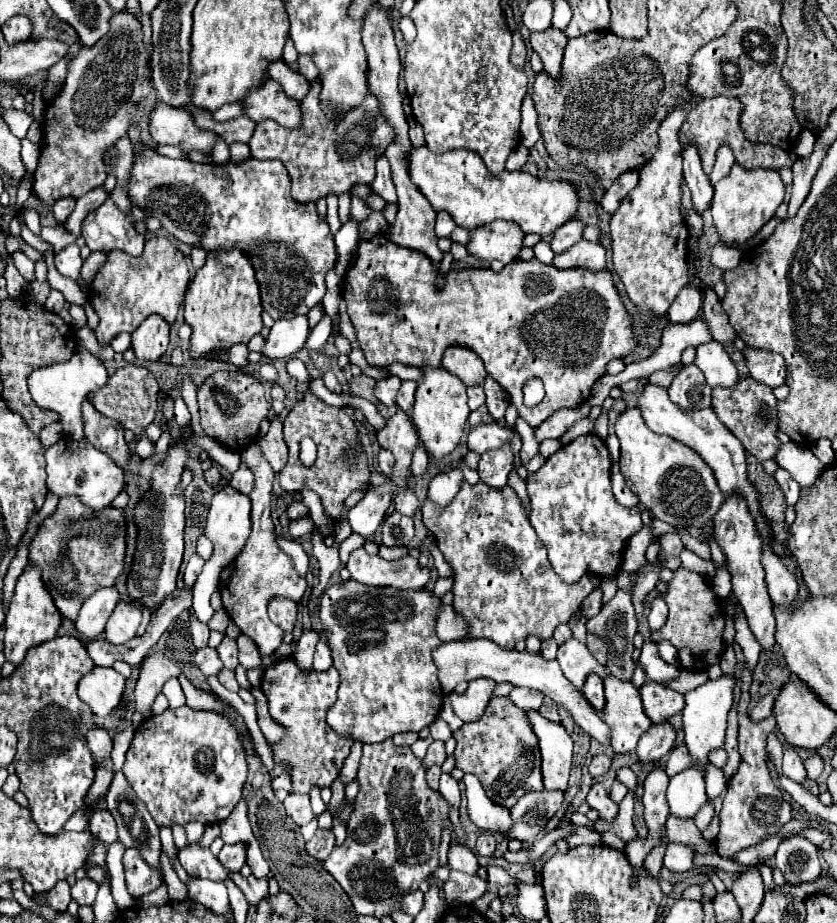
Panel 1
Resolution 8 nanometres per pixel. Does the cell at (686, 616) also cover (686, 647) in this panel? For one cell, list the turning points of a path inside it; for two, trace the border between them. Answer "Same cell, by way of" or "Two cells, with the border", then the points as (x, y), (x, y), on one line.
Same cell, by way of (686, 631)

